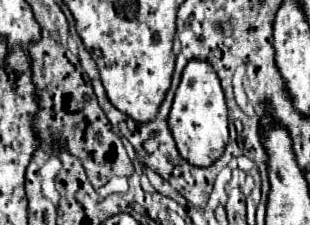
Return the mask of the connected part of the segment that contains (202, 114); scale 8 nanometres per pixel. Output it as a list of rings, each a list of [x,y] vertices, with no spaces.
[[[191,60],[187,68],[183,70],[181,84],[175,92],[175,100],[169,112],[169,130],[175,138],[179,154],[197,168],[207,168],[215,160],[221,158],[227,142],[229,142],[229,130],[227,130],[227,106],[225,96],[219,84],[219,78],[215,76],[215,70],[205,60]]]

